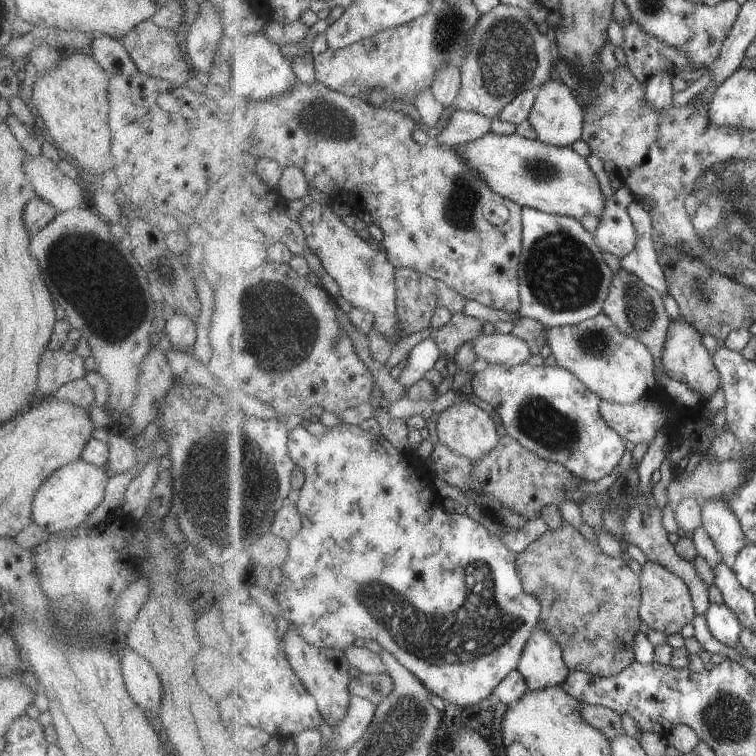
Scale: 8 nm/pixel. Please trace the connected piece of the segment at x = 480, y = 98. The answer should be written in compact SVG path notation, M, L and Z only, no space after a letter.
M505 4L482 14L471 36L470 54L460 69L462 88L456 101L458 109L497 118L519 94L552 79L556 51L537 25L526 11Z

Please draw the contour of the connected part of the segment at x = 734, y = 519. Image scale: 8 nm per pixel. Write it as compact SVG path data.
M721 497L709 498L700 504L701 527L721 553L721 561L732 568L741 550L749 544L741 520Z

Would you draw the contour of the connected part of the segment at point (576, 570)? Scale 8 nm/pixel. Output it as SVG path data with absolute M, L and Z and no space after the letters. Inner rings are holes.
M565 522L558 529L549 529L534 540L518 557L518 572L524 590L543 602L537 628L558 640L570 671L584 671L601 677L623 673L635 661L635 636L643 630L640 607L642 583L625 560L625 555L613 558L598 544L589 542L573 524Z

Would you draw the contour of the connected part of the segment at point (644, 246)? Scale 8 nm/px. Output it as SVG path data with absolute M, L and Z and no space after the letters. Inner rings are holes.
M634 201L628 210L638 235L638 242L635 251L621 260L621 268L635 273L645 283L657 289L663 297L667 297L670 287L660 264L660 254L654 244L652 217L637 201Z

